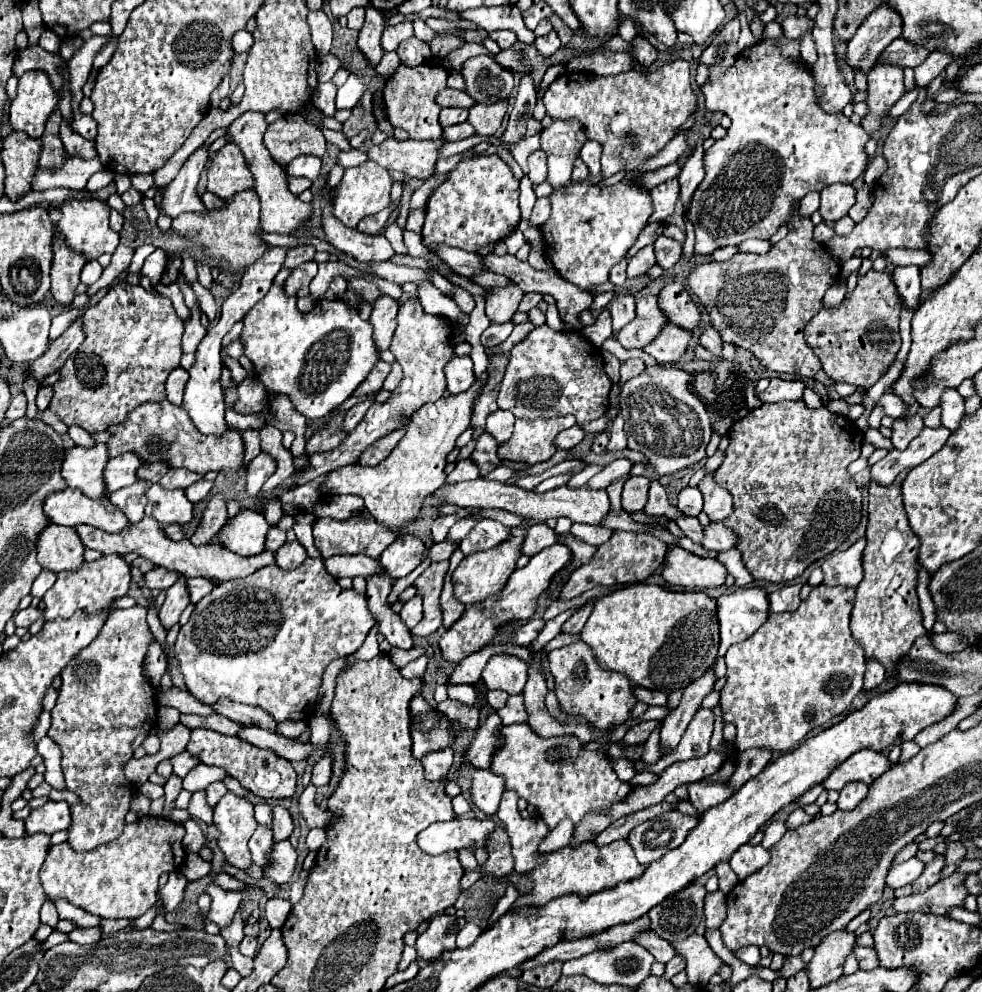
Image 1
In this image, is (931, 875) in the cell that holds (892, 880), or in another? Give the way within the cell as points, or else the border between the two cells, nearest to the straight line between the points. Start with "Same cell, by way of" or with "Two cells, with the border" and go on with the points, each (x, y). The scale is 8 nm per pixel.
Two cells, with the border (894, 889), (901, 888), (917, 880), (918, 876), (921, 876), (924, 871), (925, 863)

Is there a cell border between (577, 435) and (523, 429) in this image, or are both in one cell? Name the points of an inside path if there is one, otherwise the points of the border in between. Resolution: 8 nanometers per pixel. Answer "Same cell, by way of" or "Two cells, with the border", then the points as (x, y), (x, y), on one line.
Two cells, with the border (557, 449), (553, 443), (557, 439), (557, 435), (562, 433), (562, 430), (577, 425)

